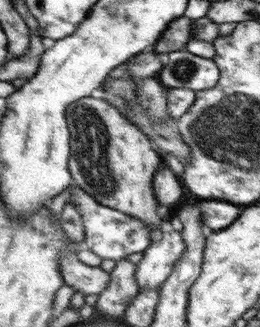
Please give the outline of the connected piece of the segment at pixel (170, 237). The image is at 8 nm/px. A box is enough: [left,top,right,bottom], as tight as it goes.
[134,229,186,291]

